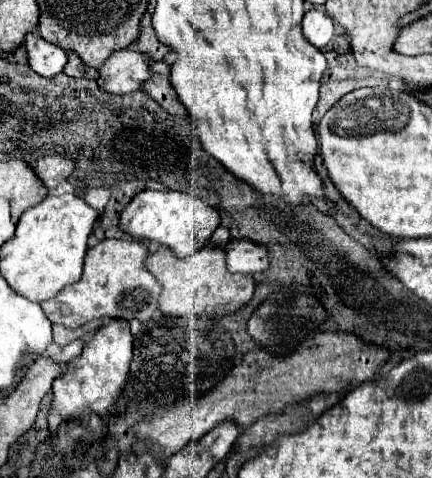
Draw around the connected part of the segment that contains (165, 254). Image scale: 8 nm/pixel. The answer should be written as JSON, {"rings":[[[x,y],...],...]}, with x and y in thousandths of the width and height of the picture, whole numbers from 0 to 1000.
{"rings":[[[370,519],[347,531],[338,561],[375,594],[370,649],[394,661],[454,665],[454,661],[519,661],[569,640],[588,615],[588,582],[569,573],[537,573],[523,565],[519,519],[468,519],[435,540],[412,540],[394,519]]]}

